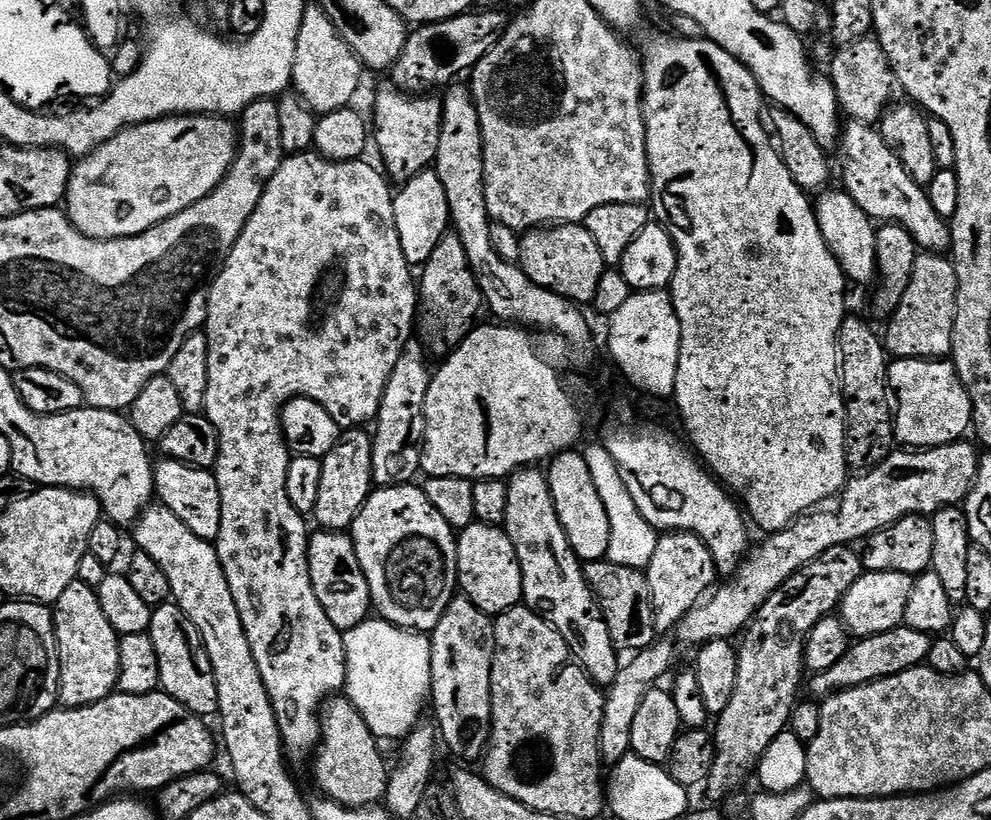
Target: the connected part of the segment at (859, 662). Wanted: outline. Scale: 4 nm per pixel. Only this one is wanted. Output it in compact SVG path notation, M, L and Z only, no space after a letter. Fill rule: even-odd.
M907 626L891 628L882 634L874 634L857 639L849 647L842 662L830 666L830 670L817 672L811 677L812 692L816 698L827 698L842 688L853 688L869 684L882 678L890 678L894 674L902 674L911 668L919 668L930 654L933 637L926 632L919 632Z

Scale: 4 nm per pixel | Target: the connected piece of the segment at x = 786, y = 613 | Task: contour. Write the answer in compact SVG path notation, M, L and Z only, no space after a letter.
M852 546L831 548L830 550L826 550L818 558L814 558L814 562L810 562L804 568L799 568L787 582L782 586L778 586L778 590L774 590L774 594L770 594L770 598L766 598L766 602L756 611L756 615L753 616L751 624L743 629L742 637L744 636L744 641L738 644L738 651L736 653L736 657L738 658L738 682L736 683L736 689L730 698L730 706L726 706L726 710L722 710L722 714L715 721L714 739L716 741L716 757L714 758L714 766L710 770L710 778L706 785L706 791L708 791L710 799L724 800L727 796L734 795L735 792L747 782L748 772L755 773L757 769L759 769L762 754L766 754L770 742L774 742L774 738L778 738L778 734L782 734L788 728L788 719L791 718L792 712L798 703L798 697L796 697L796 695L800 692L800 675L805 675L806 672L804 666L804 644L808 641L810 630L814 630L814 626L818 626L818 622L824 616L833 615L833 613L839 609L841 602L844 600L844 596L850 590L850 586L854 586L854 582L858 582L858 578L865 573L861 553L859 551L855 552L856 550L857 549Z

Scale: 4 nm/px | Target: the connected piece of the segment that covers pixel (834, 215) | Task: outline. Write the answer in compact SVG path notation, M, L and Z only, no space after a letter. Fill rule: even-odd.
M826 190L817 200L820 201L815 201L814 211L818 230L822 230L822 238L826 238L830 254L834 254L838 266L851 283L853 280L856 284L871 285L876 280L877 225L865 214L862 206L858 206L858 202L854 202L854 198L850 198L843 190Z

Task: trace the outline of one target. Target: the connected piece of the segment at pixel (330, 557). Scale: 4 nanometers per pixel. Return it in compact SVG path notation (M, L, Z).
M327 530L313 531L308 541L308 569L314 594L318 594L318 602L322 602L326 618L334 622L339 632L349 632L354 626L369 619L373 611L372 595L366 574L362 574L351 535Z

